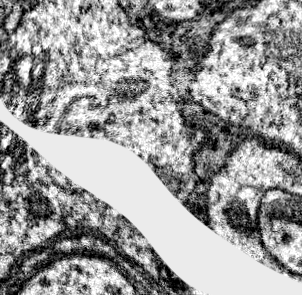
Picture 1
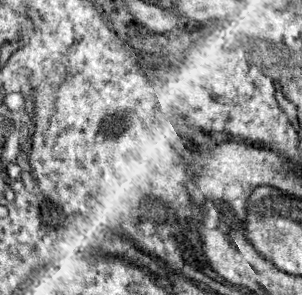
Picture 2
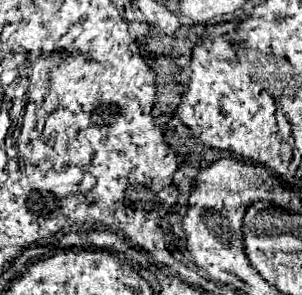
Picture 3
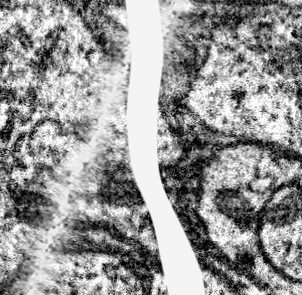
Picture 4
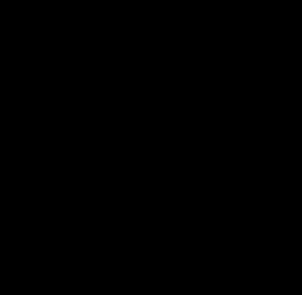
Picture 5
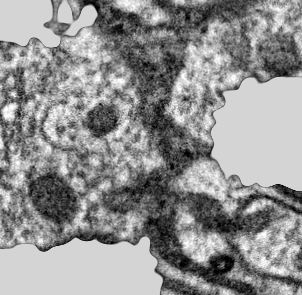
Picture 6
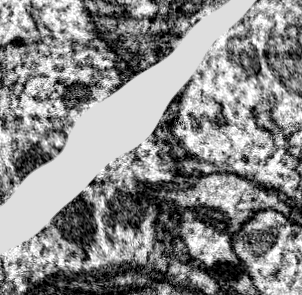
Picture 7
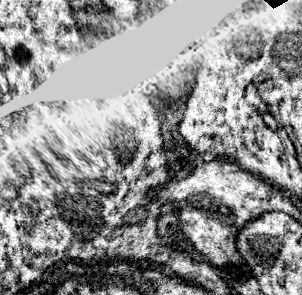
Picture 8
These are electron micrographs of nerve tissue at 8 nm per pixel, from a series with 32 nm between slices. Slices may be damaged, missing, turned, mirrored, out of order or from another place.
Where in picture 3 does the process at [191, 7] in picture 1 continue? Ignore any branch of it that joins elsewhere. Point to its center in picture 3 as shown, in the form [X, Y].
[154, 14]

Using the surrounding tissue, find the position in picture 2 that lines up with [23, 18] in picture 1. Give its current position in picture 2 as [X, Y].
[9, 60]

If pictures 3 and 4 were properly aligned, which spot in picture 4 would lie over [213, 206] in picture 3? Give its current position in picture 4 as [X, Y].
[235, 192]

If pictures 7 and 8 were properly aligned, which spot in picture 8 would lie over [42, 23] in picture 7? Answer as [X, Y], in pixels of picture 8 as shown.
[39, 28]

